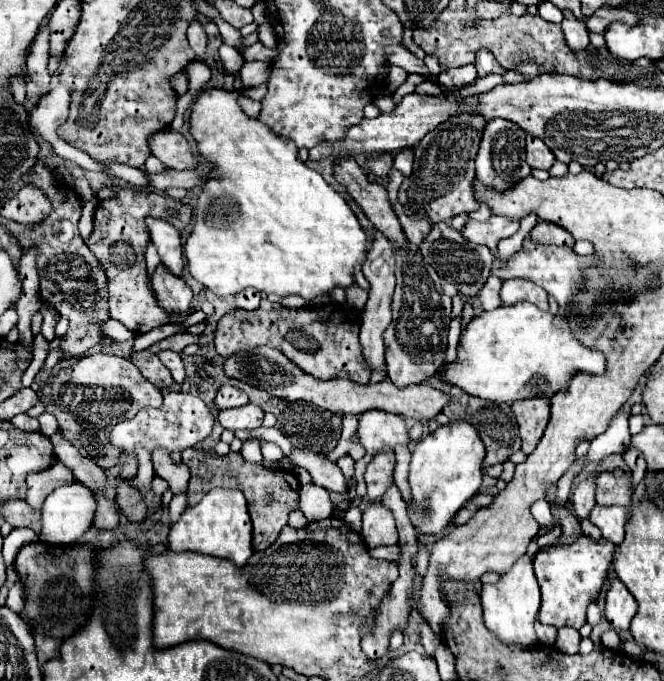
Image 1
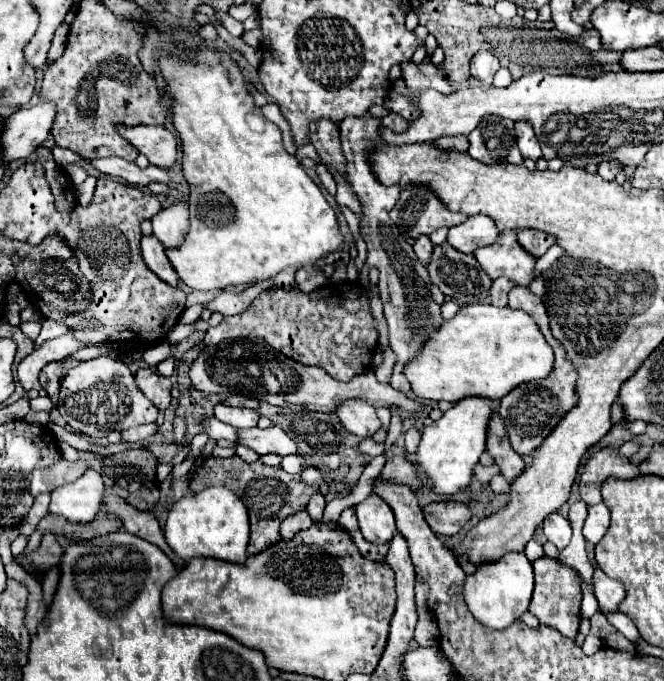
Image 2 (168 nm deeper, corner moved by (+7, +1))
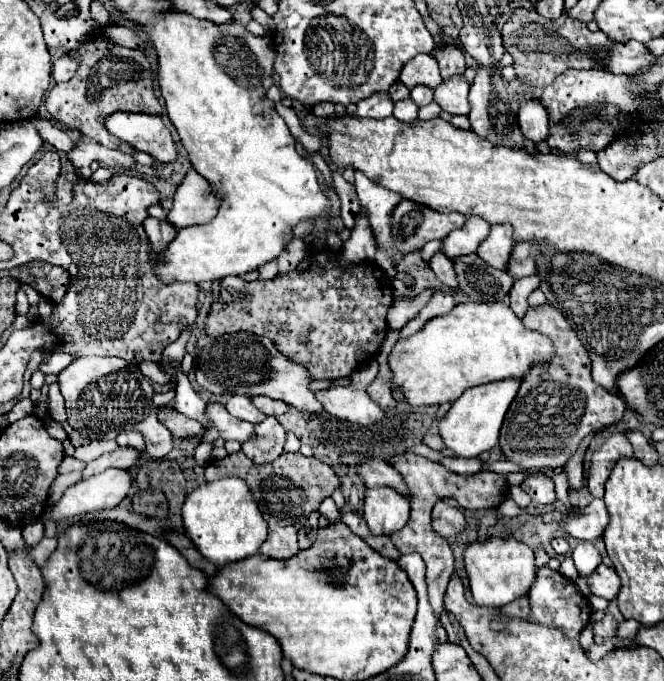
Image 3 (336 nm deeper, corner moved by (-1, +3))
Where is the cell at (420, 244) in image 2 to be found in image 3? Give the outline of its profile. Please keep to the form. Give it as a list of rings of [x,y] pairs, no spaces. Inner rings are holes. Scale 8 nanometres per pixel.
[[[436,253],[430,261],[430,269],[436,273],[436,277],[448,285],[450,289],[458,291],[458,283],[456,283],[456,273],[454,273],[454,267],[452,267],[452,261],[446,259],[442,253]]]

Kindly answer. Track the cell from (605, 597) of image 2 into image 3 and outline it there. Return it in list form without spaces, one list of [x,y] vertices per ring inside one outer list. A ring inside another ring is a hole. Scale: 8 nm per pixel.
[[[600,565],[590,577],[590,591],[598,597],[604,597],[608,601],[616,599],[618,591],[620,591],[620,577],[616,575],[616,571],[612,567],[606,567],[606,565]]]

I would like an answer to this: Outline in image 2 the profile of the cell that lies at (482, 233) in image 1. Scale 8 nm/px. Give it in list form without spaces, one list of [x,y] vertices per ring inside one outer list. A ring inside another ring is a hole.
[[[472,215],[448,231],[448,243],[462,253],[474,253],[476,249],[494,243],[498,235],[500,231],[496,229],[492,217]]]

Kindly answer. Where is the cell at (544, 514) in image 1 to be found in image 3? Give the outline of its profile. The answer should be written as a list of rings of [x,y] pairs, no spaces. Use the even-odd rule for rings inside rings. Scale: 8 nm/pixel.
[[[580,541],[580,543],[574,547],[572,559],[574,559],[576,567],[578,567],[580,577],[584,577],[584,579],[602,563],[600,551],[598,551],[592,543],[588,543],[588,541]]]

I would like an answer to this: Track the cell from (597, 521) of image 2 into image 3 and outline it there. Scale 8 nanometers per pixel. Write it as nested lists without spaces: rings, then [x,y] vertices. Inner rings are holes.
[[[594,499],[588,507],[578,509],[576,515],[566,515],[562,529],[568,537],[580,541],[594,541],[598,539],[608,525],[608,511],[602,499]]]

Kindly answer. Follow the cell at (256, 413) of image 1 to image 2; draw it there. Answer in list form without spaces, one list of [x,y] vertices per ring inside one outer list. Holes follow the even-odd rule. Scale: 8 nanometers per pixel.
[[[216,405],[214,417],[236,429],[248,429],[248,427],[256,427],[260,415],[254,409],[234,409],[234,407],[226,407],[226,405]]]

